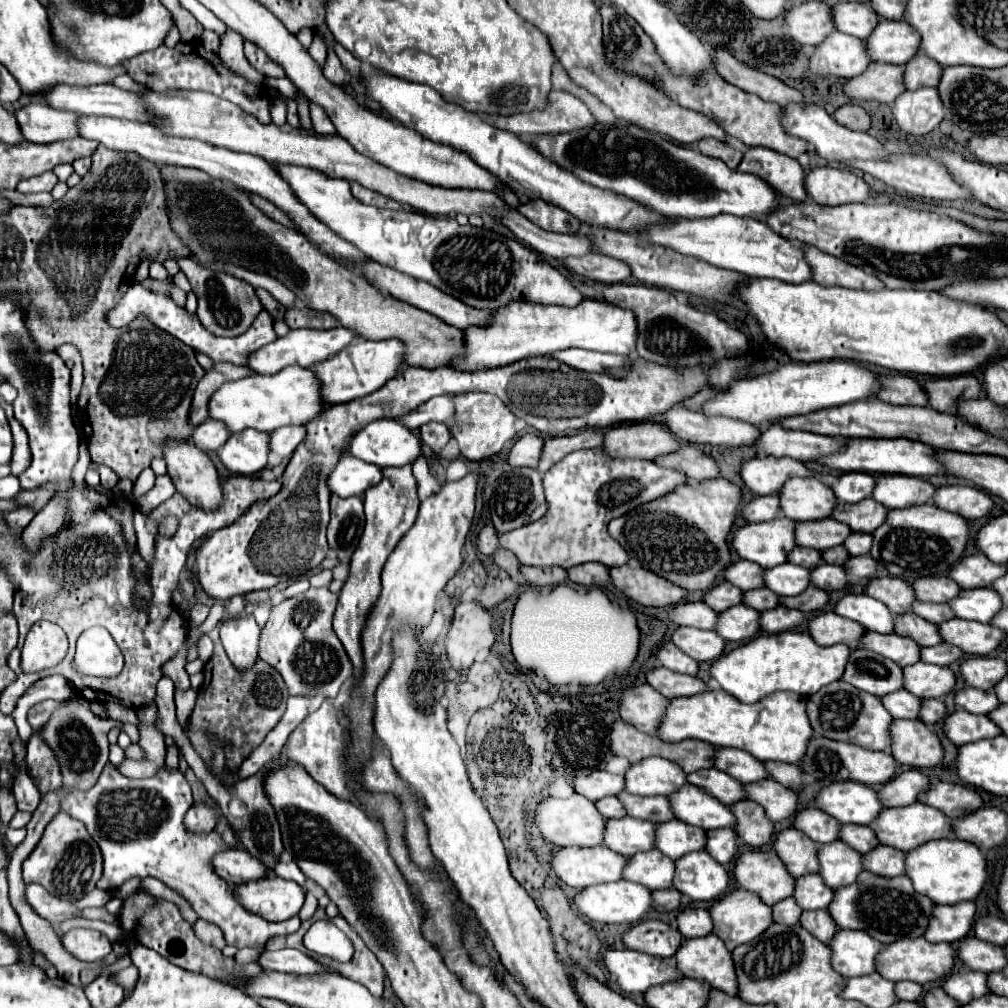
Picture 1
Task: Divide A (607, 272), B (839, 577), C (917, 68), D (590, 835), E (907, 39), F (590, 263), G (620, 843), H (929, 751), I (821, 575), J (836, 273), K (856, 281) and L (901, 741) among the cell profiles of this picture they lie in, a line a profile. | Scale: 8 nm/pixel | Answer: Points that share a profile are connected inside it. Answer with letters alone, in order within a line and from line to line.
A F
B I
C
D
E
G
H L
J K

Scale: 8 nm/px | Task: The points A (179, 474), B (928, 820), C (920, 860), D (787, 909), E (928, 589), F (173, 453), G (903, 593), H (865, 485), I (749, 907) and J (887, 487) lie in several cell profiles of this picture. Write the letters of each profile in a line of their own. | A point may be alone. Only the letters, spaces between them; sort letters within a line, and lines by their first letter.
A F
B
C
D
E
G
H
I
J

